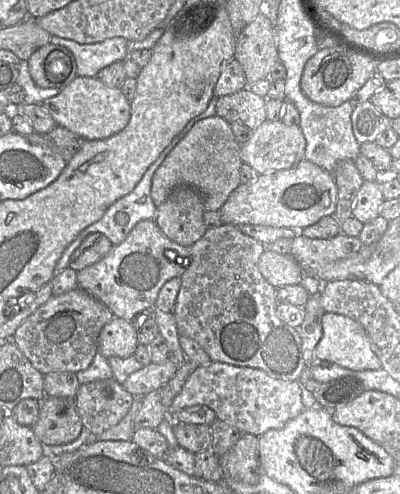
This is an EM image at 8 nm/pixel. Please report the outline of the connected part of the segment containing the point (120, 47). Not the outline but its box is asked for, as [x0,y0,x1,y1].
[49,28,164,78]

